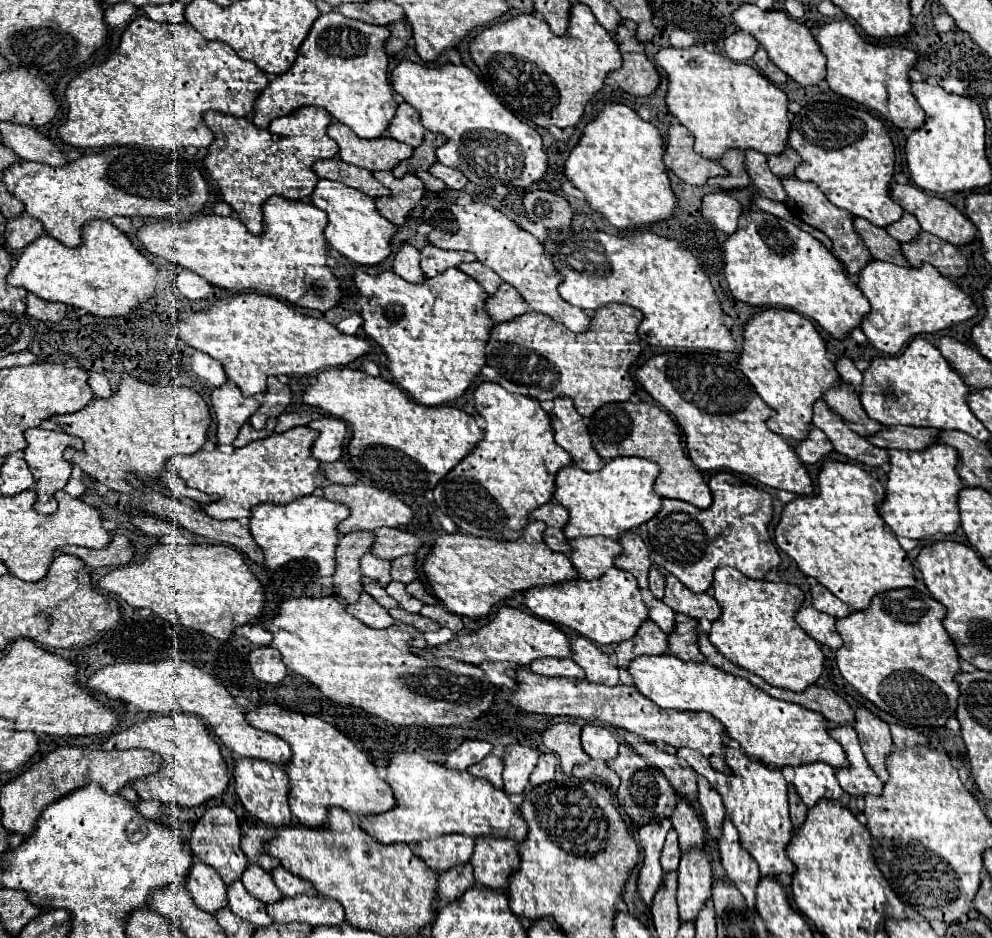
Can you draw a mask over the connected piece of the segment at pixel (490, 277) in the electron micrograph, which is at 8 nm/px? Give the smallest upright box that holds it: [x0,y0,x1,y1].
[459,261,503,295]

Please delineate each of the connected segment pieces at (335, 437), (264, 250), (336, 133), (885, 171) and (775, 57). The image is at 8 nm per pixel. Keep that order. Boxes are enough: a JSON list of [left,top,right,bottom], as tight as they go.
[[309,417,347,463],[137,197,343,313],[327,121,413,171],[789,101,903,227],[733,3,827,87]]

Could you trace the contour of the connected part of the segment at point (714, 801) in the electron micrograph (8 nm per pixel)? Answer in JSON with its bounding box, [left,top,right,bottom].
[697,775,725,839]

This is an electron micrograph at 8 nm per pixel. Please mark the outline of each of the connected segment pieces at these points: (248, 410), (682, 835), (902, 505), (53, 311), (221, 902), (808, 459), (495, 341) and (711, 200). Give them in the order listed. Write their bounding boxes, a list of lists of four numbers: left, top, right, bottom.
[[211,381,261,445],[671,799,703,853],[879,443,965,539],[25,293,67,323],[185,859,227,913],[795,427,833,465],[487,305,641,417],[701,193,743,235]]

